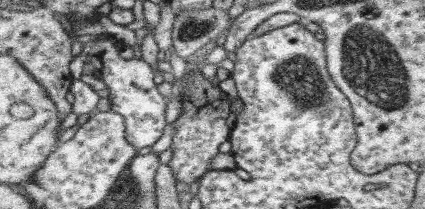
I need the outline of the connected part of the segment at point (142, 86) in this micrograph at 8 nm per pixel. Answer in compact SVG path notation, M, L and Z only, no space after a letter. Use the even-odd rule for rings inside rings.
M106 34L83 44L82 48L81 53L71 60L70 70L73 79L79 79L82 75L83 65L91 63L96 69L95 76L109 88L110 109L125 118L127 141L138 150L142 147L152 146L163 135L163 129L167 124L165 120L167 109L165 101L167 99L159 93L160 85L154 81L154 71L151 65L141 58L128 60L119 56L122 48L121 42Z

